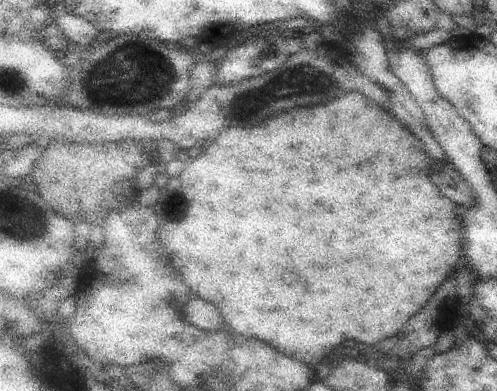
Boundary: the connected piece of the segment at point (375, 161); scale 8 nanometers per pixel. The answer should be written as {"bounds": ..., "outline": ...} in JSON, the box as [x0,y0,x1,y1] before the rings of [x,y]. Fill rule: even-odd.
{"bounds":[152,92,465,371],"outline":[[[350,92],[350,94],[344,94],[344,96],[340,96],[340,98],[335,97],[334,100],[326,102],[326,104],[316,104],[316,106],[312,106],[312,108],[294,108],[294,110],[290,110],[290,112],[282,112],[282,114],[278,114],[278,116],[270,116],[270,118],[264,120],[262,124],[242,127],[236,126],[220,131],[220,134],[217,134],[216,140],[213,141],[211,145],[208,145],[208,148],[205,148],[198,157],[186,163],[180,176],[169,177],[167,185],[161,188],[162,196],[160,196],[158,204],[152,208],[154,212],[156,212],[156,216],[158,216],[158,220],[160,220],[158,238],[160,238],[160,242],[164,242],[164,244],[168,246],[168,250],[170,250],[170,254],[172,254],[172,262],[174,262],[176,268],[182,272],[184,282],[186,282],[198,296],[202,296],[204,300],[212,302],[212,304],[222,312],[222,316],[224,316],[224,320],[226,320],[228,326],[232,326],[232,328],[234,328],[238,334],[242,334],[244,338],[254,336],[254,338],[264,340],[266,344],[270,344],[270,346],[276,348],[278,352],[284,352],[286,356],[298,358],[300,362],[307,364],[311,369],[316,371],[320,365],[327,361],[327,358],[324,358],[324,356],[328,356],[328,354],[330,354],[338,344],[342,344],[344,340],[350,340],[350,338],[352,338],[352,340],[360,343],[363,349],[366,349],[371,345],[377,344],[380,340],[386,340],[386,338],[390,338],[391,336],[396,337],[404,326],[408,324],[408,321],[426,306],[426,303],[432,298],[432,295],[438,290],[438,287],[444,280],[452,275],[464,261],[465,226],[463,225],[463,218],[460,212],[461,207],[457,202],[446,198],[446,196],[434,186],[434,182],[430,180],[430,168],[432,168],[432,166],[430,166],[431,158],[424,148],[424,144],[422,144],[416,136],[412,136],[412,132],[394,116],[394,113],[384,110],[384,108],[380,108],[380,106],[376,106],[372,100],[368,100],[368,98],[366,98],[364,94],[360,94],[360,92]]]}

